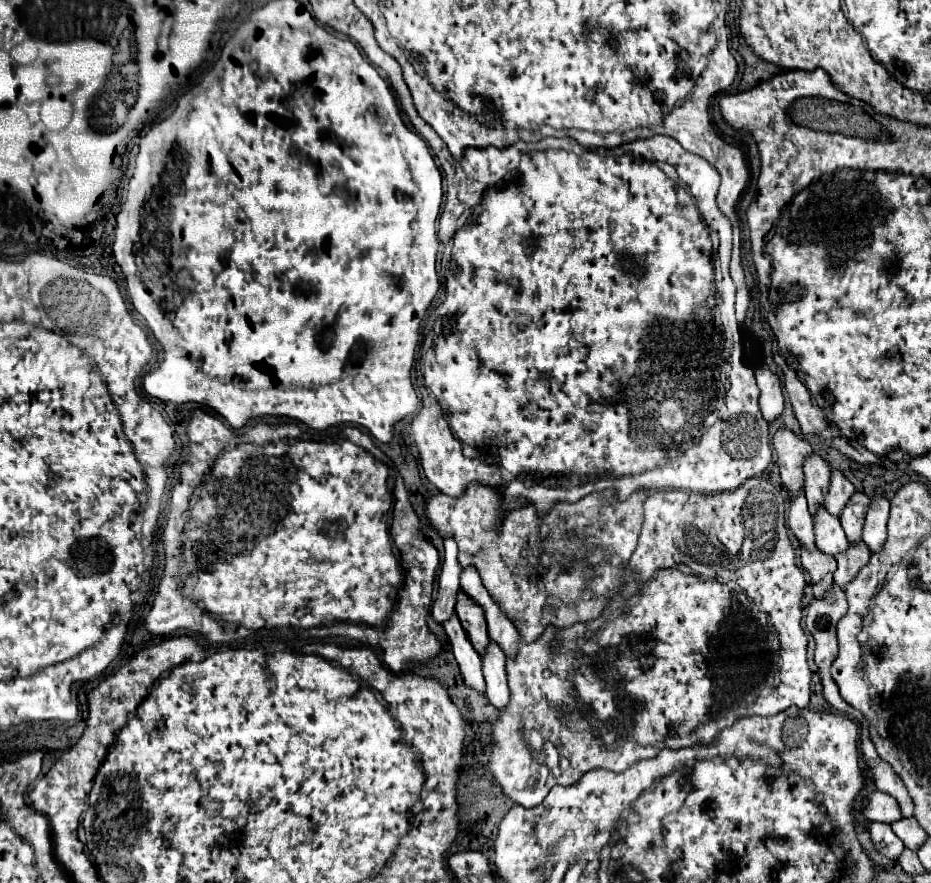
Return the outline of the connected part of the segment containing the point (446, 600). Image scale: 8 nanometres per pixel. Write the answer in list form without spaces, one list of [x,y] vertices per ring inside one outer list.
[[[447,536],[437,600],[433,602],[433,610],[431,610],[433,618],[439,624],[443,624],[451,616],[451,612],[455,610],[455,596],[459,592],[459,572],[461,572],[461,564],[457,560],[457,544],[455,544],[453,536]]]

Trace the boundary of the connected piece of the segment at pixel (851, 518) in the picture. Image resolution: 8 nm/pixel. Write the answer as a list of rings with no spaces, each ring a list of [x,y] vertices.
[[[855,492],[849,502],[845,504],[845,508],[841,510],[841,526],[849,538],[849,542],[857,542],[861,538],[861,530],[863,530],[863,522],[865,522],[865,512],[869,506],[871,498],[863,492]]]

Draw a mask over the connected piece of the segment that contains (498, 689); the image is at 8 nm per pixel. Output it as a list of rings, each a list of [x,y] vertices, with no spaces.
[[[489,640],[489,646],[483,654],[483,674],[487,682],[487,698],[495,708],[503,708],[509,702],[507,674],[505,674],[505,654],[499,650],[499,644]]]

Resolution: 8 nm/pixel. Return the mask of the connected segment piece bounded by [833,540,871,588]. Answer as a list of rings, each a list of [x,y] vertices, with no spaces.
[[[859,540],[857,544],[849,544],[847,552],[841,552],[837,556],[837,570],[833,574],[835,582],[845,588],[845,584],[851,582],[851,578],[855,576],[855,572],[859,572],[859,568],[863,568],[869,560],[871,552],[867,548],[867,544],[863,544],[863,540]]]

